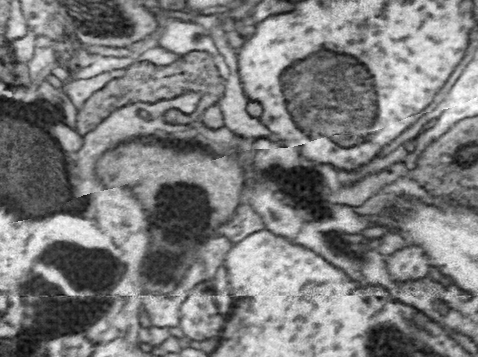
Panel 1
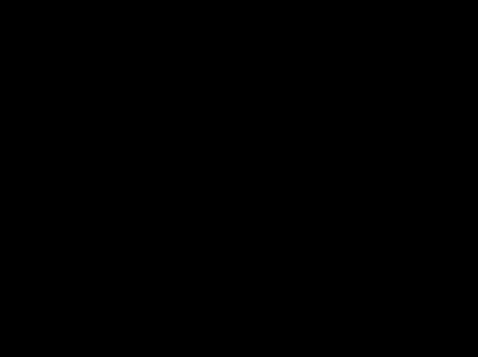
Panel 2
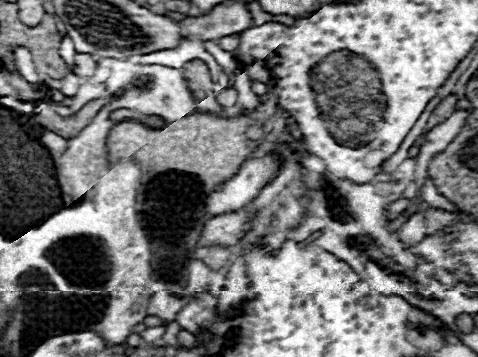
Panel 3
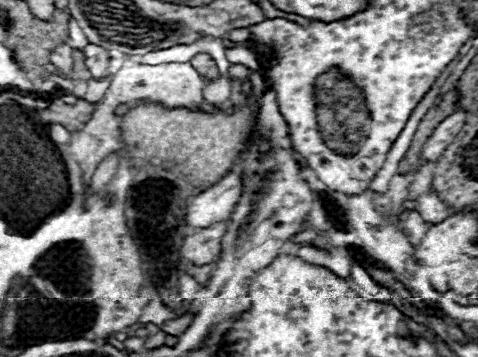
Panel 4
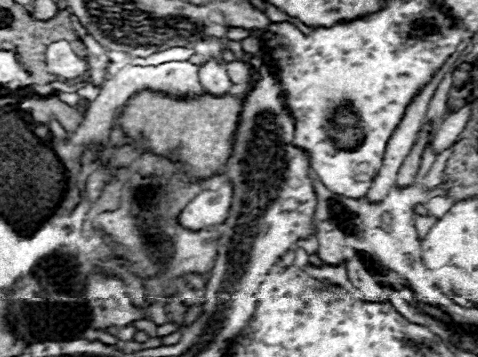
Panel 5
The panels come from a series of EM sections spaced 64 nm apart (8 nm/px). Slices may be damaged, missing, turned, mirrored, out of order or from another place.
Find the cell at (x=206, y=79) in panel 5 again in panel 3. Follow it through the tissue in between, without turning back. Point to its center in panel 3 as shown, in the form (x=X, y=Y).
(x=227, y=98)

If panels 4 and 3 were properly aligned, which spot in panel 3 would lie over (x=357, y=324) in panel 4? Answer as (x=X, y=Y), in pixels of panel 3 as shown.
(x=367, y=317)

